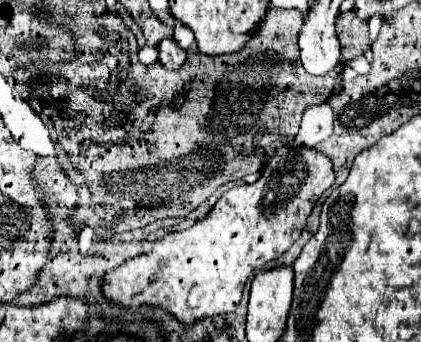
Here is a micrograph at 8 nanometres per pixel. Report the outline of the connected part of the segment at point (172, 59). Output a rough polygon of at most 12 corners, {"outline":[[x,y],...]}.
{"outline":[[173,38],[159,44],[159,60],[177,70],[185,62],[185,50]]}

